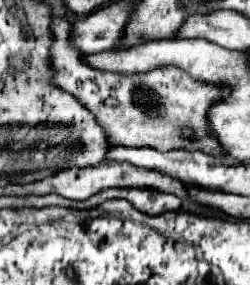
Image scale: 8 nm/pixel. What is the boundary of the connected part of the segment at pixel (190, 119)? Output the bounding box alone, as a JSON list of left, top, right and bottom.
[52,18,226,158]

